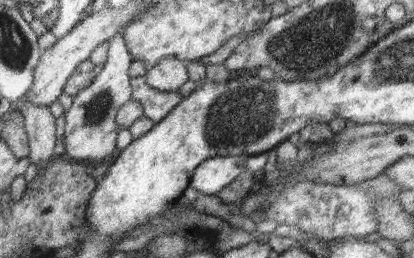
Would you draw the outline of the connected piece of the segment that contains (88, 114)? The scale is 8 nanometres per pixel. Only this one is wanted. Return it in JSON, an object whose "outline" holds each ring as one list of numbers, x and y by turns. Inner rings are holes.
{"outline":[[122,32,110,39,109,43,108,57,101,74,88,88,73,97,72,106,64,113,65,159,97,165,112,159,112,153,116,151,116,136,121,130,117,123,117,114,132,100,133,79,129,75,129,69,134,60,124,43]]}

